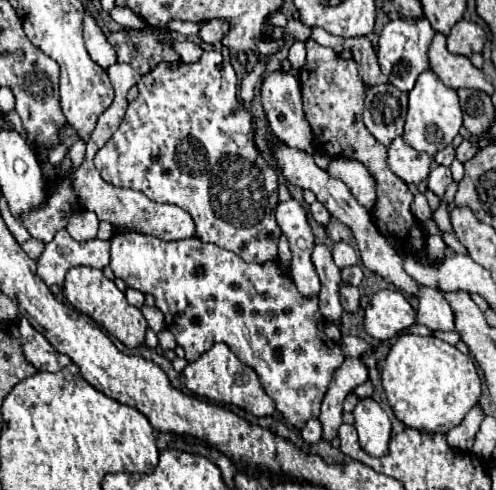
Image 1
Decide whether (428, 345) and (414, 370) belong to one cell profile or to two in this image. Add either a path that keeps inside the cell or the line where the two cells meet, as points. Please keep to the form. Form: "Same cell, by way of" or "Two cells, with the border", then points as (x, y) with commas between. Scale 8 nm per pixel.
Same cell, by way of (427, 358)

